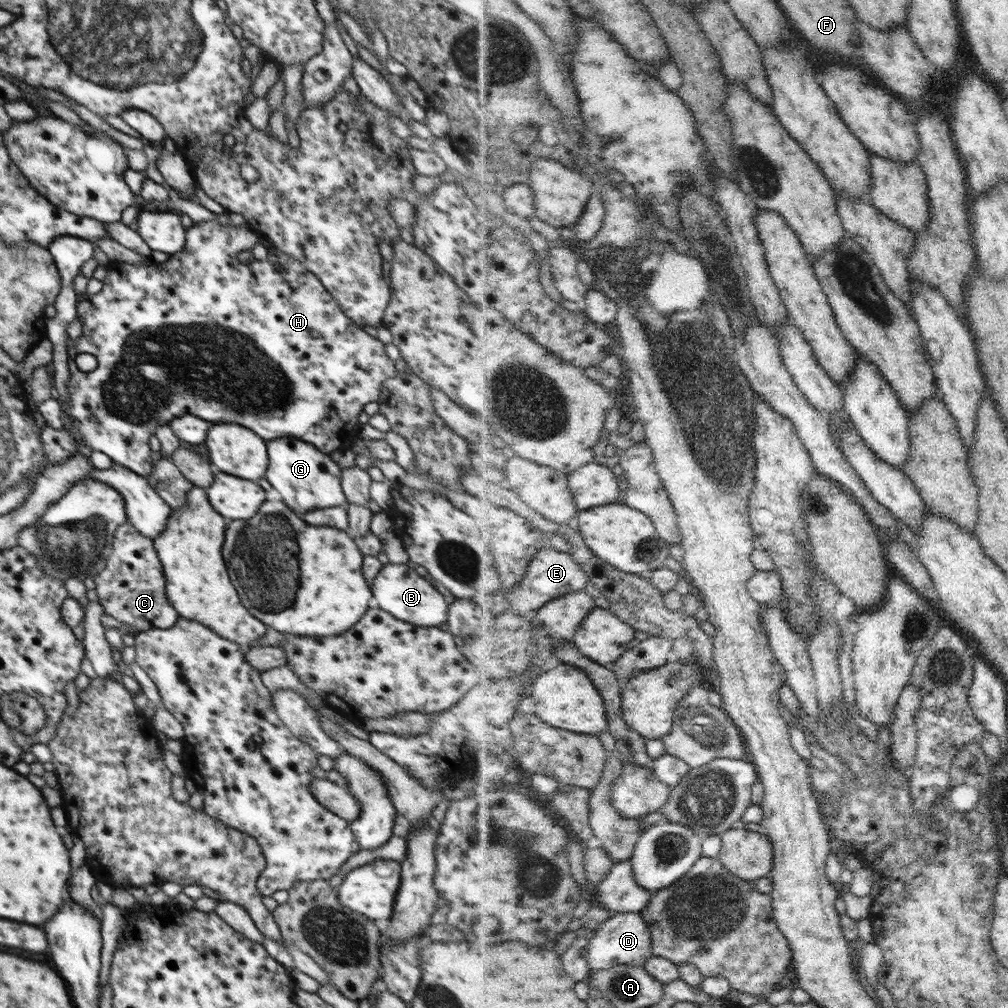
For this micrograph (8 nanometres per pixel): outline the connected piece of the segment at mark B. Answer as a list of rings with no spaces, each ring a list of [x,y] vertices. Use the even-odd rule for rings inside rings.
[[[392,563],[383,565],[380,574],[374,578],[372,594],[378,600],[380,608],[398,620],[419,627],[443,627],[446,622],[449,605],[444,600],[444,596],[429,581],[418,575],[413,565]]]

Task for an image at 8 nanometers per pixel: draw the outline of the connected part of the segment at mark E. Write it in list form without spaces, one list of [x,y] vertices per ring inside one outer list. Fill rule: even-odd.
[[[547,545],[530,563],[524,580],[515,588],[505,590],[507,600],[510,602],[508,607],[521,615],[528,616],[532,611],[545,607],[551,600],[573,592],[584,591],[590,582],[591,578],[589,572],[586,572],[585,565],[572,556],[572,553],[560,552],[557,548]]]

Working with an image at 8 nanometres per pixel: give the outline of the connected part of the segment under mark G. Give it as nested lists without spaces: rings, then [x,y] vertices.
[[[294,438],[272,440],[267,444],[270,466],[266,470],[266,480],[282,494],[286,506],[296,512],[310,512],[336,506],[346,506],[347,498],[341,487],[341,469],[330,455]]]

